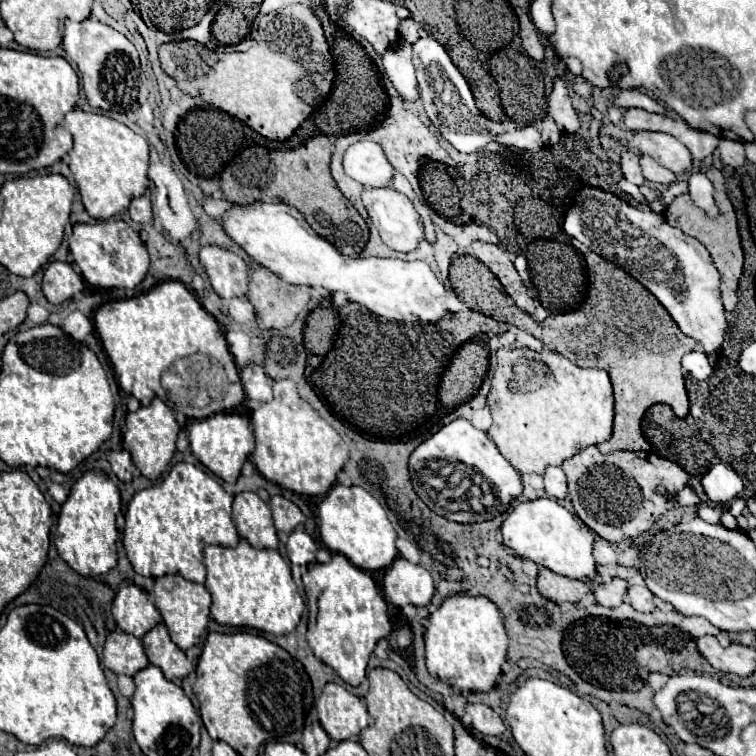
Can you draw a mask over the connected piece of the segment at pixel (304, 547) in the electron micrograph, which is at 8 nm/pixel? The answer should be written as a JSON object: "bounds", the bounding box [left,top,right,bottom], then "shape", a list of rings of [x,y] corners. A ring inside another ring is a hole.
{"bounds":[286,527,316,565],"shape":[[[298,527],[288,535],[286,553],[294,565],[308,565],[316,561],[316,543],[304,529]]]}

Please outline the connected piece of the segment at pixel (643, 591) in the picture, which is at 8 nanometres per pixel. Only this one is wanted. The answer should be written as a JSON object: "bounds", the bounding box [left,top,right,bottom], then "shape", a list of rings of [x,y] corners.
{"bounds":[632,587,656,613],"shape":[[[638,587],[636,589],[636,593],[632,595],[632,605],[638,609],[638,611],[644,611],[644,613],[650,613],[650,611],[654,611],[656,609],[656,605],[654,605],[654,595],[650,593],[650,589],[648,587]]]}

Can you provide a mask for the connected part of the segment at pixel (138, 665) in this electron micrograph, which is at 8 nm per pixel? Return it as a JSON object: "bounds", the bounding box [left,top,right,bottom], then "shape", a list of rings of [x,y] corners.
{"bounds":[104,631,148,675],"shape":[[[114,631],[104,643],[104,665],[116,675],[134,675],[148,665],[142,641],[124,631]]]}

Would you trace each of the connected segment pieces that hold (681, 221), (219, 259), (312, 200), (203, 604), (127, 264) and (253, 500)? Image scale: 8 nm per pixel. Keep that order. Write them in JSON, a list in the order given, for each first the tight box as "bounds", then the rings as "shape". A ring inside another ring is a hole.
[{"bounds":[664,167,744,313],"shape":[[[710,167],[706,171],[708,179],[714,183],[714,201],[716,201],[716,207],[718,207],[718,217],[708,217],[702,209],[698,209],[694,205],[694,201],[690,197],[676,197],[676,201],[664,211],[664,217],[670,225],[682,229],[684,233],[688,233],[690,237],[696,237],[704,243],[704,247],[710,251],[716,267],[720,269],[722,273],[722,301],[724,301],[724,309],[726,313],[732,313],[734,307],[736,307],[736,289],[738,289],[738,281],[742,277],[742,261],[744,261],[744,253],[742,253],[742,247],[740,247],[740,235],[738,235],[738,225],[736,225],[736,215],[734,215],[734,207],[726,195],[726,189],[724,189],[724,177],[720,173],[720,169],[714,169]]]},{"bounds":[200,247,248,297],"shape":[[[202,247],[200,261],[210,277],[212,289],[224,297],[244,297],[248,293],[248,265],[244,259],[222,247]]]},{"bounds":[220,134,368,255],"shape":[[[324,134],[312,137],[304,145],[292,149],[292,151],[270,151],[264,147],[248,147],[244,153],[240,153],[232,163],[226,165],[226,169],[220,175],[220,185],[226,201],[232,201],[236,205],[250,205],[256,201],[284,201],[288,205],[294,205],[308,221],[308,225],[324,239],[330,239],[330,243],[344,255],[358,255],[366,241],[368,241],[368,225],[358,215],[358,211],[352,207],[352,203],[342,195],[336,181],[330,175],[330,157],[334,151],[334,143]]]},{"bounds":[154,575,210,649],"shape":[[[164,575],[154,581],[154,605],[162,615],[164,625],[168,625],[172,641],[180,645],[180,649],[188,649],[192,645],[198,645],[202,637],[206,635],[206,625],[210,619],[210,593],[204,585],[192,583],[184,579],[182,575]]]},{"bounds":[70,219,150,289],"shape":[[[122,219],[98,221],[98,223],[78,223],[70,235],[70,253],[74,263],[80,267],[83,279],[96,287],[118,287],[118,289],[134,289],[148,271],[150,259],[148,251],[140,239],[140,235]]]},{"bounds":[232,491,278,549],"shape":[[[244,491],[234,495],[232,519],[236,523],[238,535],[244,537],[252,547],[278,549],[278,537],[270,507],[256,493]]]}]

